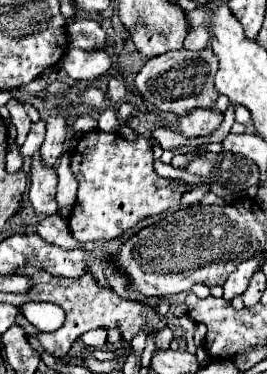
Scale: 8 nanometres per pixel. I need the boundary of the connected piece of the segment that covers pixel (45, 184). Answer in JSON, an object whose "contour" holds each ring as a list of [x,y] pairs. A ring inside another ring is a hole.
{"contour":[[[40,154],[32,156],[32,170],[30,170],[30,190],[28,200],[32,202],[36,214],[54,214],[58,212],[58,204],[54,200],[56,196],[56,182],[58,176],[52,168],[46,168],[40,160]]]}

